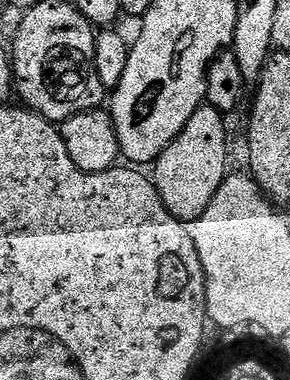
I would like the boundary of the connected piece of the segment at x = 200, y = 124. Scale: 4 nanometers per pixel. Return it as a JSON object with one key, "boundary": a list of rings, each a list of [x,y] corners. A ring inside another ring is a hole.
{"boundary":[[[201,106],[194,116],[190,116],[190,124],[182,128],[179,136],[160,153],[154,163],[154,181],[160,199],[170,213],[185,224],[191,224],[195,218],[202,216],[202,212],[206,212],[210,200],[214,200],[214,192],[218,192],[229,173],[228,130],[224,122],[225,115],[213,106]]]}

